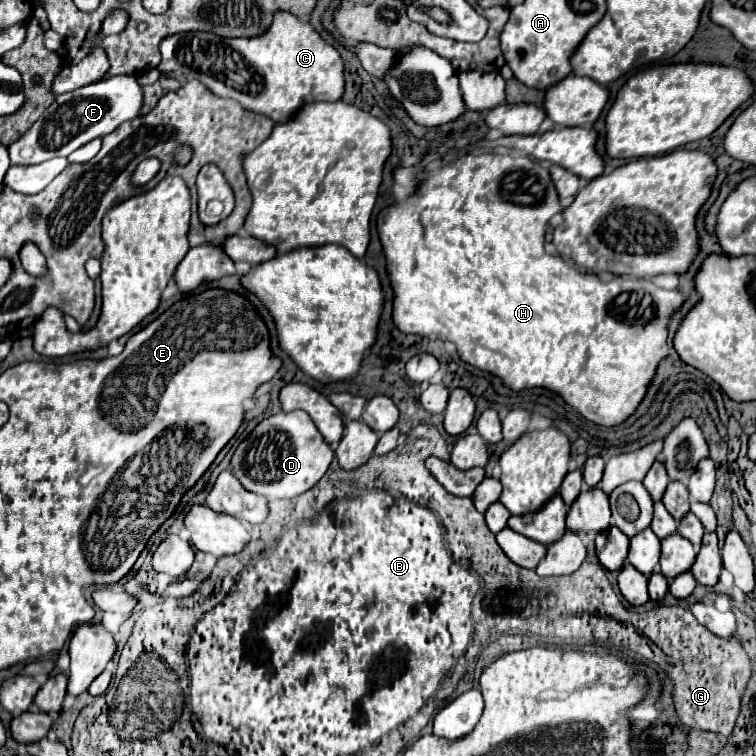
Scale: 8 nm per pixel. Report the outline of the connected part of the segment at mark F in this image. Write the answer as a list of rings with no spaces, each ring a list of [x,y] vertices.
[[[113,76],[109,80],[99,80],[73,92],[65,92],[53,100],[25,136],[9,146],[11,164],[33,166],[57,156],[69,156],[89,140],[113,132],[125,120],[133,120],[139,114],[141,102],[143,94],[135,76]]]

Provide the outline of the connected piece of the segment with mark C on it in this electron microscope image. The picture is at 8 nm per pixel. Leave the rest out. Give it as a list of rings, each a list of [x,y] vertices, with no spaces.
[[[277,12],[269,30],[253,38],[221,38],[211,32],[187,32],[181,36],[169,36],[161,42],[161,64],[163,74],[183,74],[205,84],[215,96],[237,100],[245,110],[265,114],[273,122],[287,120],[303,104],[309,102],[335,102],[343,96],[343,60],[339,52],[329,46],[309,22],[299,20],[289,12]]]

